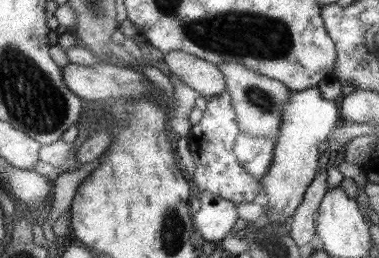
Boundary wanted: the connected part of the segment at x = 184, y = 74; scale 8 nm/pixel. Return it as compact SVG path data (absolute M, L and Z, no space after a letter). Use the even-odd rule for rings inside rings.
M183 51L164 53L162 61L178 80L192 88L199 96L209 98L220 95L225 90L224 76L213 63Z

